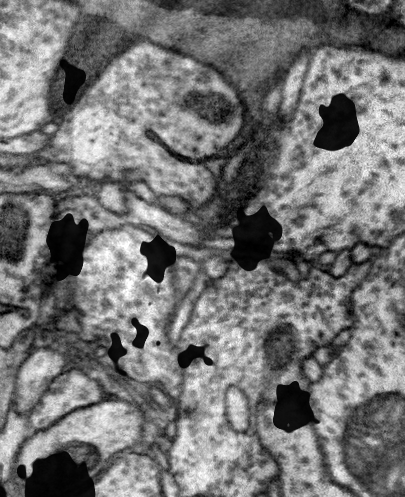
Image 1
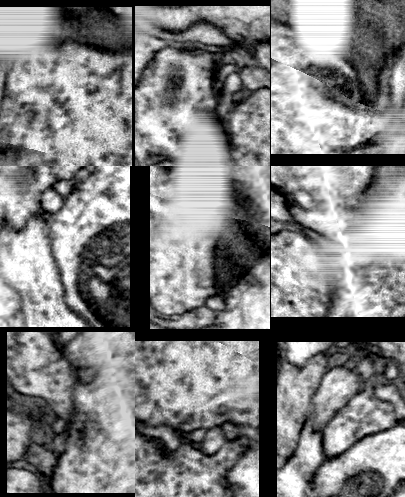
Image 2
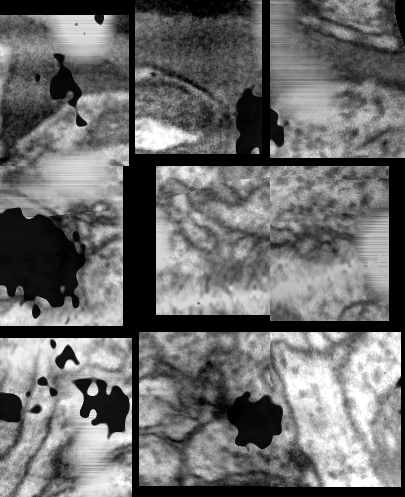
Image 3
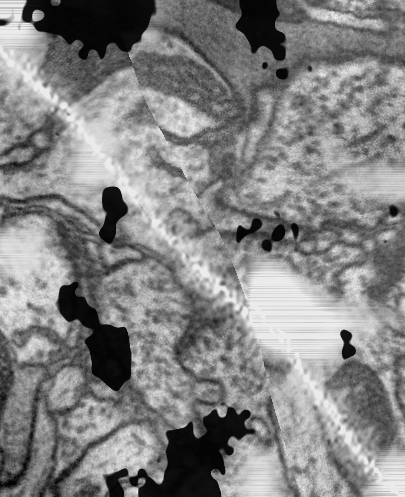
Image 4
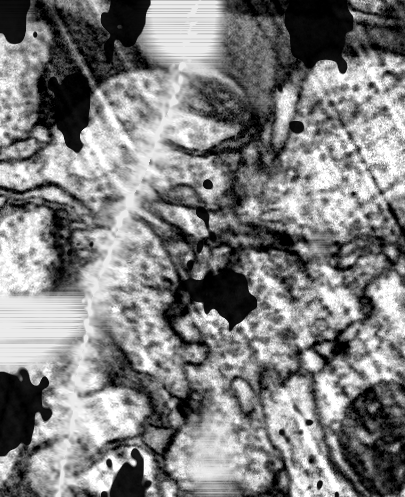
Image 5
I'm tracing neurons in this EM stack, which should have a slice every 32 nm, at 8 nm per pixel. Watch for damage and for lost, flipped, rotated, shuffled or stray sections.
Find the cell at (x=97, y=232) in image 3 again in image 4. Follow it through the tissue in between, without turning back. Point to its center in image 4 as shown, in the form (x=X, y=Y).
(x=114, y=253)

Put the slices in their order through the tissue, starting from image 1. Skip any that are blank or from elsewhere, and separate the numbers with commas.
1, 2, 5, 4, 3

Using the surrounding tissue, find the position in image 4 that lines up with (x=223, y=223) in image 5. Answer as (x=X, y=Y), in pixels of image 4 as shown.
(x=213, y=245)

